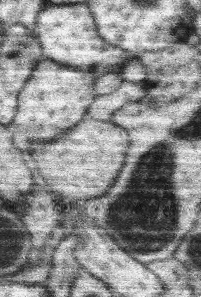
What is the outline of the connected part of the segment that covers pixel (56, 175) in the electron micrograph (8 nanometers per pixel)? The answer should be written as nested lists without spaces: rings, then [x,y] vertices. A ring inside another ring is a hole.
[[[84,118],[82,122],[78,122],[74,128],[70,128],[66,134],[62,134],[56,140],[50,140],[46,144],[38,144],[38,142],[30,144],[30,158],[36,162],[38,182],[50,194],[68,204],[77,200],[84,203],[87,200],[92,200],[92,198],[98,198],[111,187],[114,178],[120,172],[120,166],[122,166],[122,160],[126,156],[128,144],[130,144],[130,138],[128,138],[124,128],[120,128],[114,123],[110,126],[110,122],[98,122],[94,118]]]

